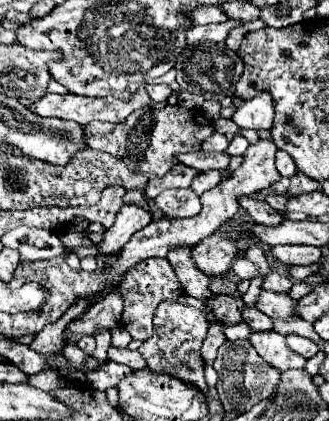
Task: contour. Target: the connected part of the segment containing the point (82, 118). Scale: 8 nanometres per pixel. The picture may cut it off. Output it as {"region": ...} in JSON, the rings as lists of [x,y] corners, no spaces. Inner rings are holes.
{"region":[[[146,92],[134,94],[130,102],[122,102],[116,98],[86,98],[76,94],[46,94],[38,102],[30,106],[30,110],[38,116],[56,116],[62,120],[74,120],[82,126],[86,126],[92,120],[100,122],[122,122],[128,114],[132,114],[138,108],[148,106],[150,98]]]}

